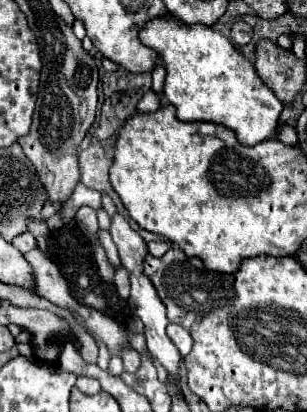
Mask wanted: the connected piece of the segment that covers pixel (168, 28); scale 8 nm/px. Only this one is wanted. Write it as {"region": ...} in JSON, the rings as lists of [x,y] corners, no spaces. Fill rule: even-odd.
{"region":[[[173,16],[153,18],[153,22],[143,26],[139,38],[145,46],[157,52],[165,66],[163,94],[177,108],[179,120],[223,124],[235,130],[237,140],[245,146],[277,136],[283,104],[229,38],[203,24],[183,24]]]}

